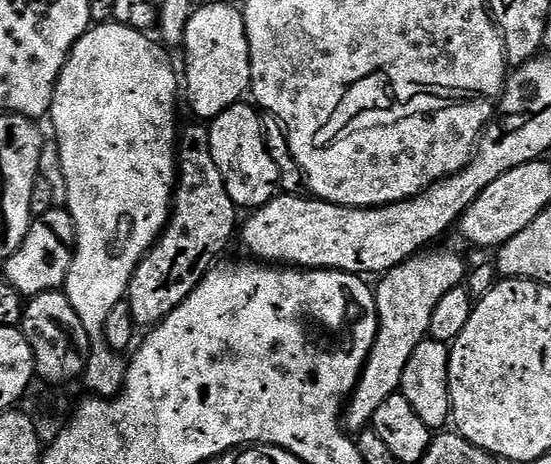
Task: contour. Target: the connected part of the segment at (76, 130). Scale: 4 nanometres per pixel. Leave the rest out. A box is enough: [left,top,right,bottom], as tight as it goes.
[48,23,180,399]

